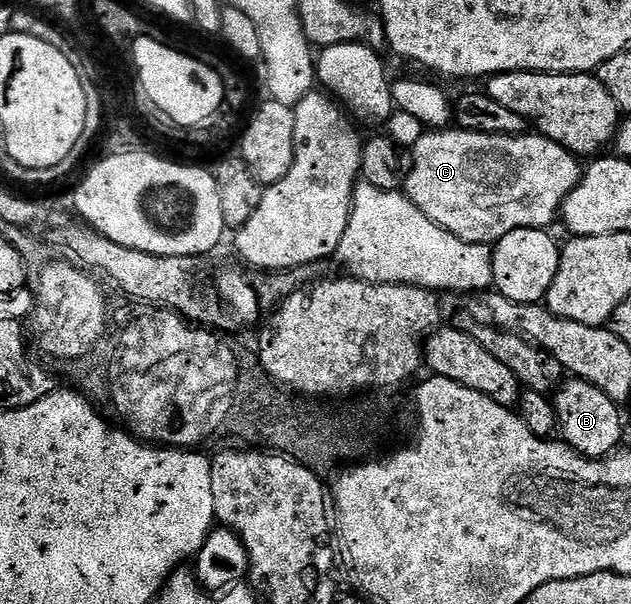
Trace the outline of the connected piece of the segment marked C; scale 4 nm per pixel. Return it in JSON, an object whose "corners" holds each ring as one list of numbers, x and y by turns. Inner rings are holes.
{"corners":[[430,129,416,141,412,154,414,164,404,188,406,198,418,206,424,217,466,243,493,245,518,227,549,228,549,223,559,218,562,202,576,189,584,174,583,168,578,168,579,160,568,148,537,133,493,135,461,129]]}

